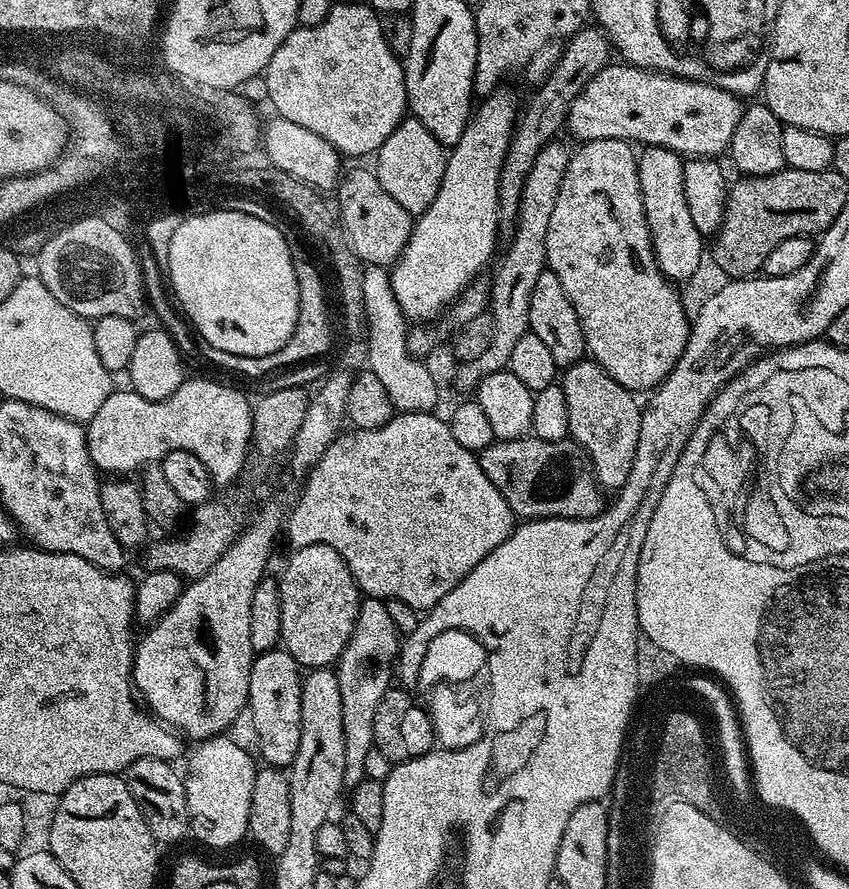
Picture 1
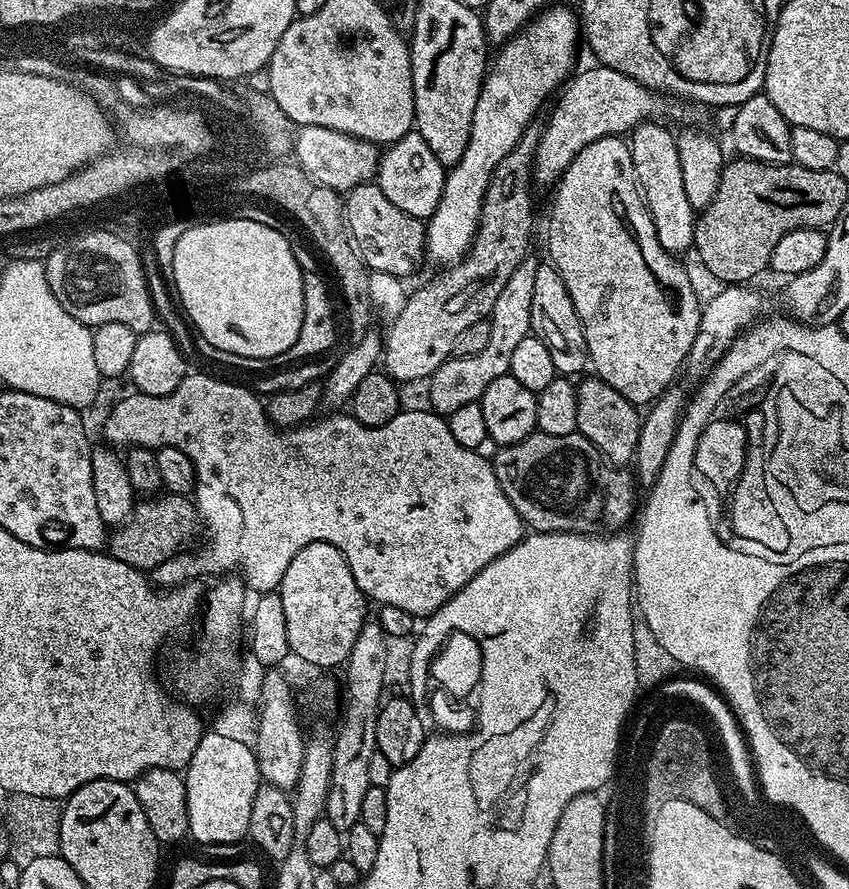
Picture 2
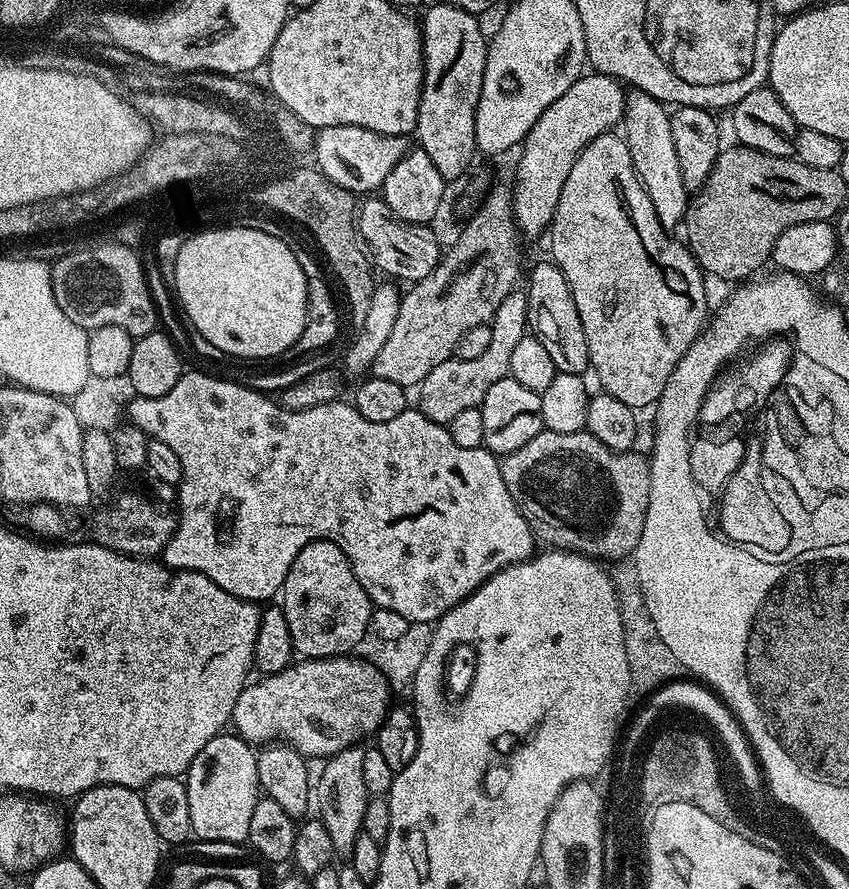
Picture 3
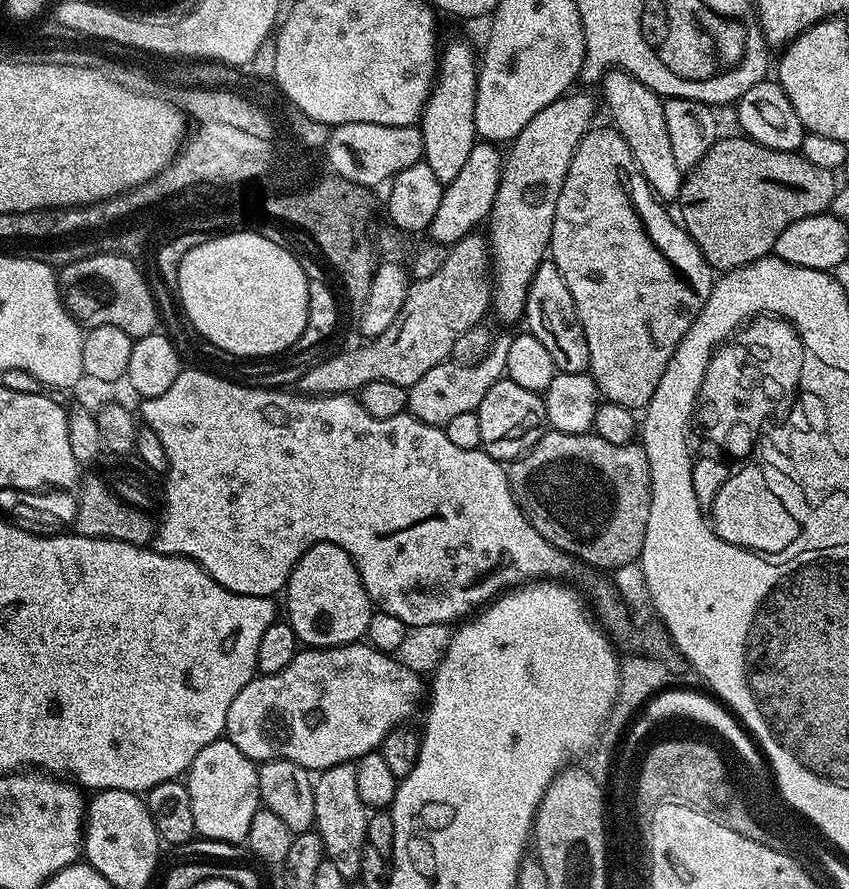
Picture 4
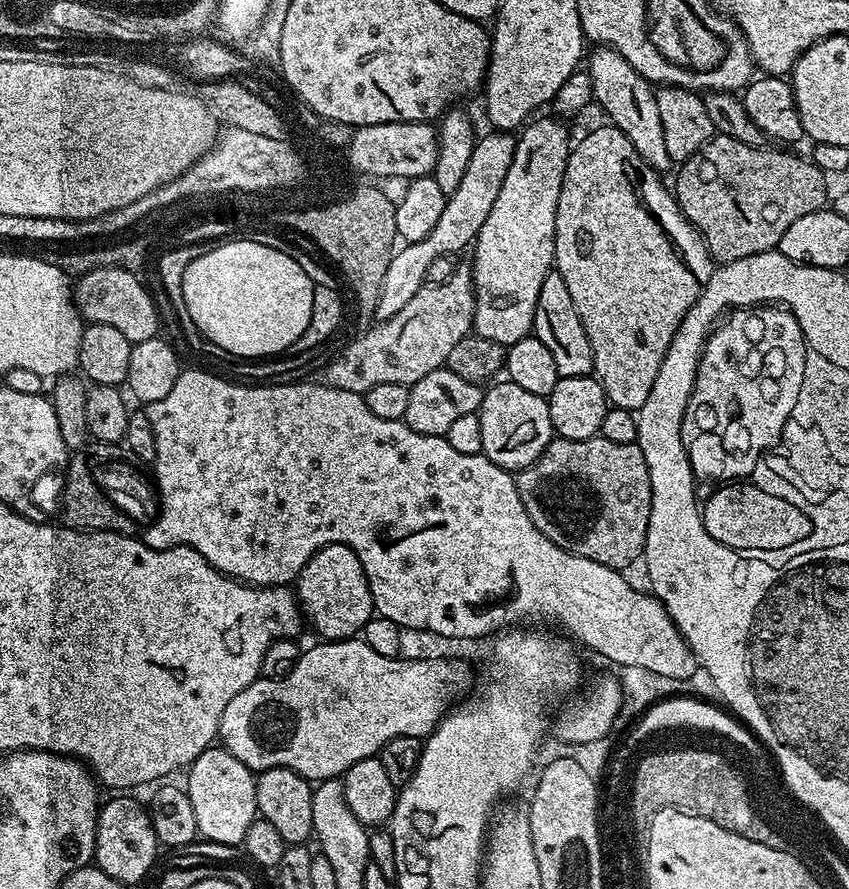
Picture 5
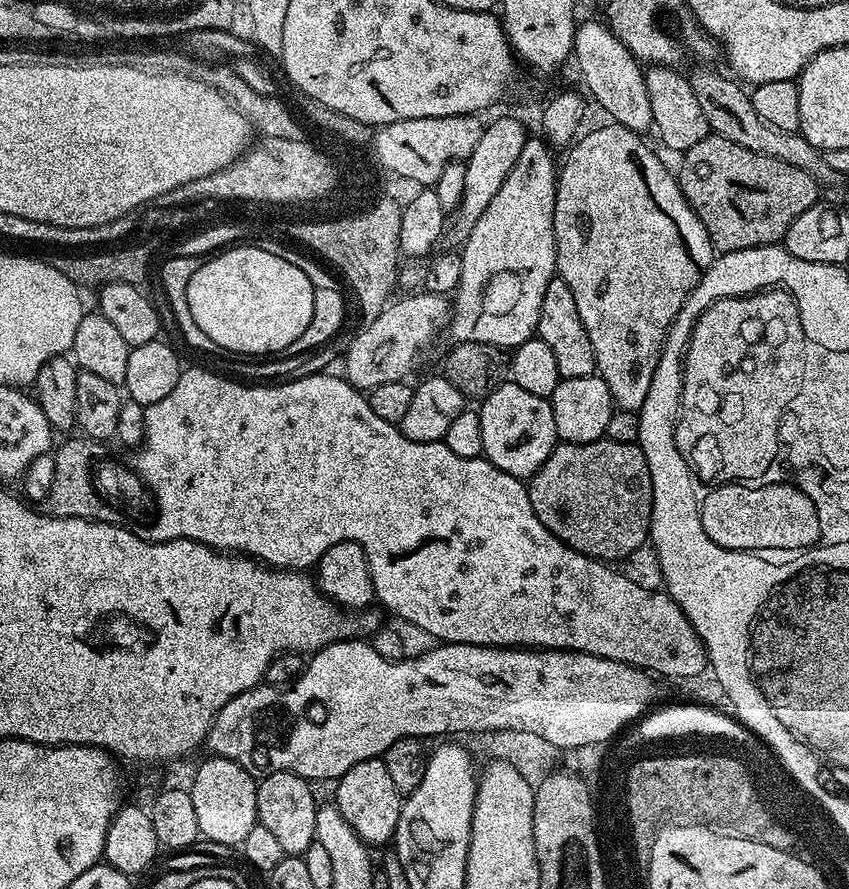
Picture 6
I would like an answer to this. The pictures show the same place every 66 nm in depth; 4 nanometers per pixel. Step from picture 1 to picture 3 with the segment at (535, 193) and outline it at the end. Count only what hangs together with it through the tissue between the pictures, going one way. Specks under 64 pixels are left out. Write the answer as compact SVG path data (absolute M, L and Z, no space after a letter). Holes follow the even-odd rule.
M513 290L506 294L506 298L502 298L502 306L498 306L491 326L492 337L486 354L481 354L473 360L447 360L434 366L434 370L426 374L426 378L418 386L418 411L426 418L430 418L436 424L447 426L462 410L479 408L486 398L486 390L490 390L490 386L494 386L494 382L498 382L503 376L509 375L510 357L518 347L518 342L522 342L522 338L529 331L527 291Z

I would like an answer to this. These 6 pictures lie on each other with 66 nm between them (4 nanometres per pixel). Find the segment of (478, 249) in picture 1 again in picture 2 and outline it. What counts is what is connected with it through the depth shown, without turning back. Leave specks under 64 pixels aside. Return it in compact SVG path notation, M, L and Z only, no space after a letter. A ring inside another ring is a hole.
M549 6L536 13L515 36L510 37L499 45L497 54L491 61L484 78L484 85L478 98L478 106L474 106L474 122L470 130L470 142L466 142L466 150L457 164L447 169L444 178L444 193L438 202L438 210L426 222L427 249L426 256L439 266L457 264L463 256L468 254L476 231L480 225L482 204L486 194L486 186L494 174L494 166L514 150L518 138L528 129L529 124L537 119L536 111L544 104L544 99L555 93L573 75L576 64L576 39L579 41L582 29L575 11L568 8L555 8Z

